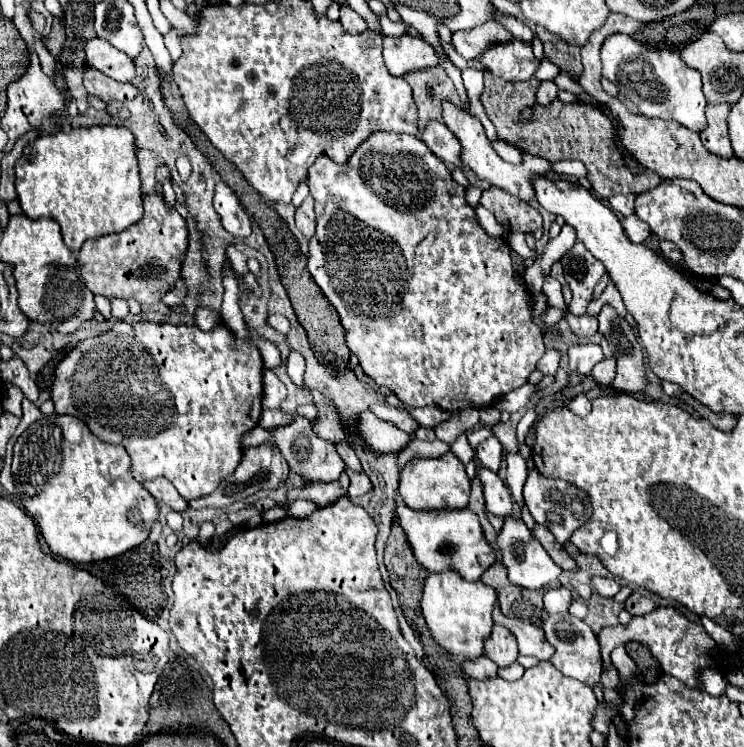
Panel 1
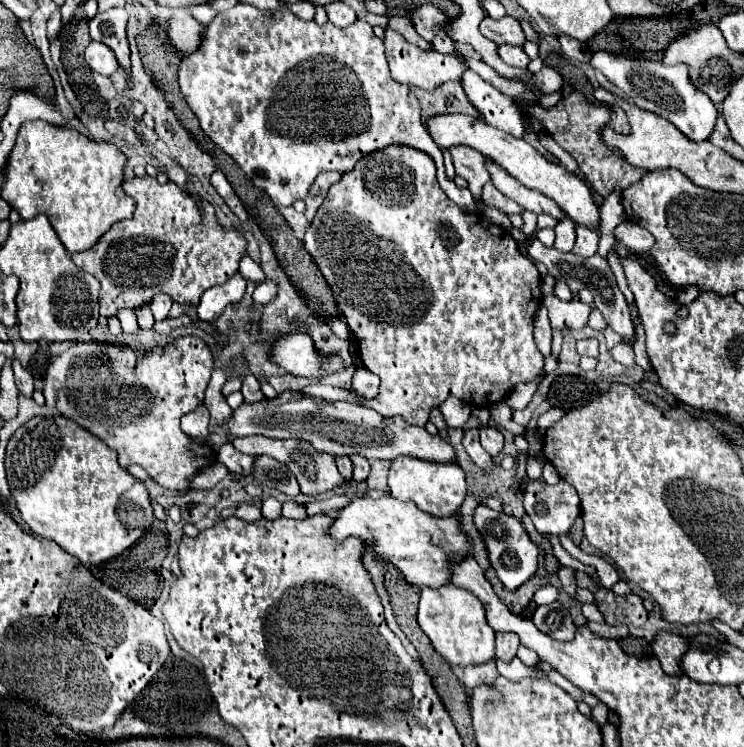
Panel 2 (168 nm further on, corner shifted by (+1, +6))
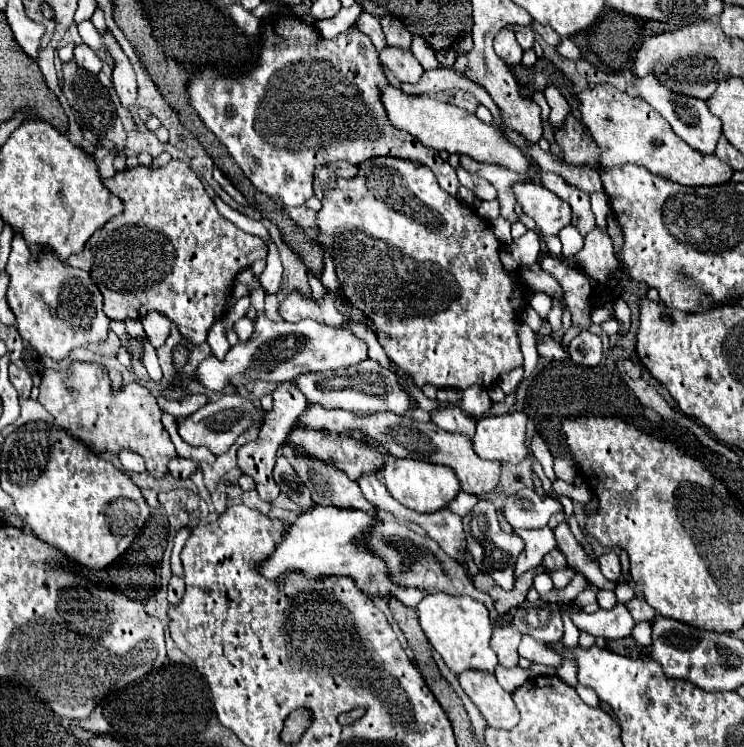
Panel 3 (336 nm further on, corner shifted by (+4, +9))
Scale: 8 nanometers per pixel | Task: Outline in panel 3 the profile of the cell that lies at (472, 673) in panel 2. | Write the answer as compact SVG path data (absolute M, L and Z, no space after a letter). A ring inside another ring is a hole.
M463 671L459 683L475 707L481 711L489 727L511 729L519 723L519 711L509 693L497 683L495 675L483 671Z

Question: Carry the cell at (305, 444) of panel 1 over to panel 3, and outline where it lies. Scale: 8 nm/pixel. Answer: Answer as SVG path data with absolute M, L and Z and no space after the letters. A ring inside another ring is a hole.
M281 447L281 455L287 457L287 461L293 465L301 481L311 491L317 505L335 505L341 509L361 509L369 515L377 515L377 507L369 503L359 485L353 483L345 473L339 469L313 459L313 457L297 457L295 449Z

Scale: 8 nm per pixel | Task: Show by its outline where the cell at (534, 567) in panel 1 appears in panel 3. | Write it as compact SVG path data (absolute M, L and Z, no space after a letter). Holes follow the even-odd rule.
M479 499L479 503L473 507L473 511L469 511L463 517L463 531L465 531L465 555L471 555L475 565L479 567L479 571L487 571L493 581L503 587L505 591L513 589L515 577L513 577L513 569L515 569L515 561L519 557L519 553L523 551L523 541L521 537L517 537L515 533L505 533L499 527L497 521L497 509L489 499Z

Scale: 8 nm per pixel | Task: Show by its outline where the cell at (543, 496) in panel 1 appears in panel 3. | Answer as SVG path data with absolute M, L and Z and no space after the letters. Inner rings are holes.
M521 489L505 501L501 513L515 529L539 529L545 527L549 517L561 509L561 503L553 497L539 497L533 489Z

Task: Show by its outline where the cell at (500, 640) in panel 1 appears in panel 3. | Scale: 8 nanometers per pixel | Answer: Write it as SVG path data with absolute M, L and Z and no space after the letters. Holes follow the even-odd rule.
M499 627L499 629L493 631L491 647L497 653L499 663L503 667L515 667L517 665L519 641L521 641L521 635L517 635L517 631L513 627Z

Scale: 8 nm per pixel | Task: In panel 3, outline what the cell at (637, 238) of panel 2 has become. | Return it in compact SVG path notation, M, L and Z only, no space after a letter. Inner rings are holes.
M517 183L513 193L523 213L539 225L543 235L559 235L571 223L571 207L539 183Z

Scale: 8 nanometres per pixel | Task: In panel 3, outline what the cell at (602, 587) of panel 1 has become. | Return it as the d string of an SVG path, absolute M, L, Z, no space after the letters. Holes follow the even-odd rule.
M607 551L603 553L599 559L599 565L601 565L601 573L609 579L609 581L617 581L619 575L621 575L621 563L619 563L619 555L613 553L613 551Z

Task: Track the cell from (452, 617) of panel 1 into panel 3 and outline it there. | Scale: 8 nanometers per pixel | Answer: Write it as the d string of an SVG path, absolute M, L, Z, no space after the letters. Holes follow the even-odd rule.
M427 593L417 607L417 617L421 629L425 631L433 649L443 657L445 665L451 673L459 675L467 669L495 673L499 661L497 655L489 647L491 639L491 619L489 611L483 603L473 601L469 597L451 597L445 593Z

